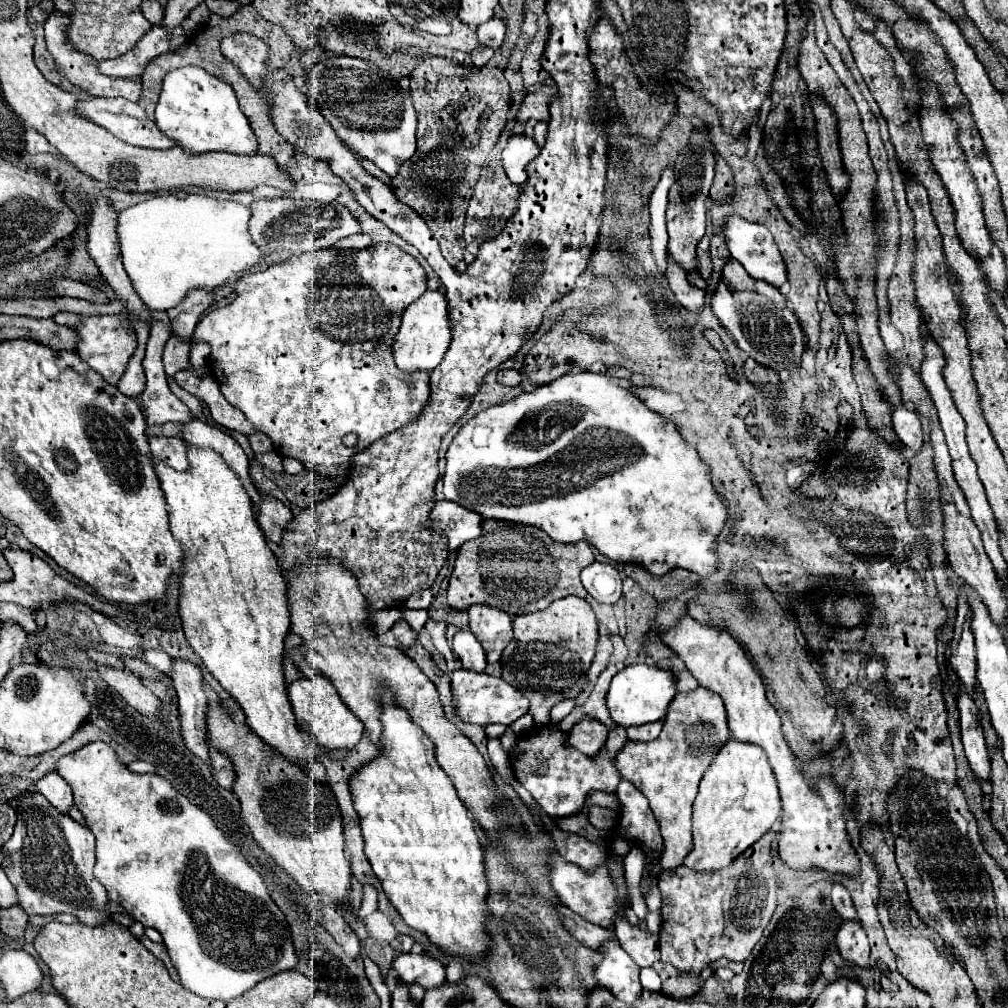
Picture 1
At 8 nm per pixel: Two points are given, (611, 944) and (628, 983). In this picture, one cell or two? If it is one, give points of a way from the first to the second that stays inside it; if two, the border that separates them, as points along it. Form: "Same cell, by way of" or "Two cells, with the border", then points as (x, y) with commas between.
Same cell, by way of (621, 964)

